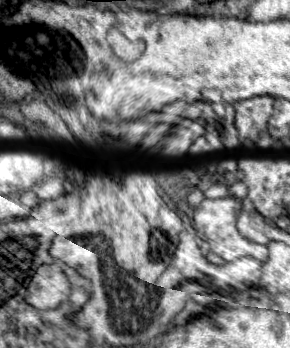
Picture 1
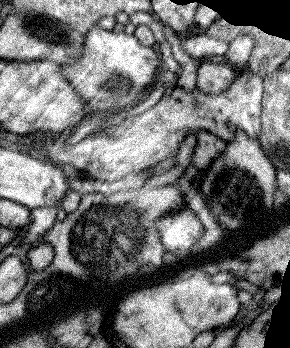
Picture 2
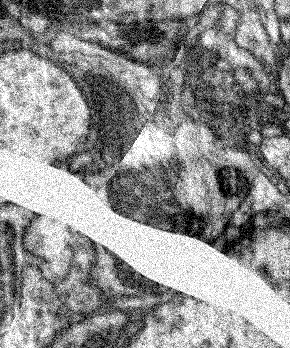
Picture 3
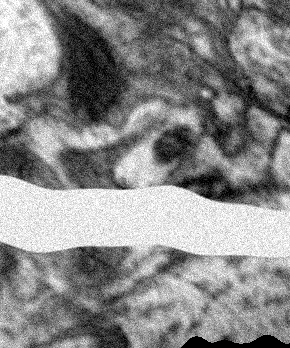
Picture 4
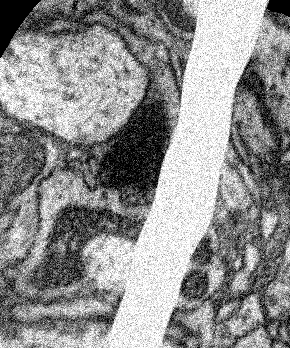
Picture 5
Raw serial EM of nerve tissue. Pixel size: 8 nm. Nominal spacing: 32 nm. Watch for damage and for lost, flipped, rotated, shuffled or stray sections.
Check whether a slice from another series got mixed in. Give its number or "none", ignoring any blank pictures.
2

